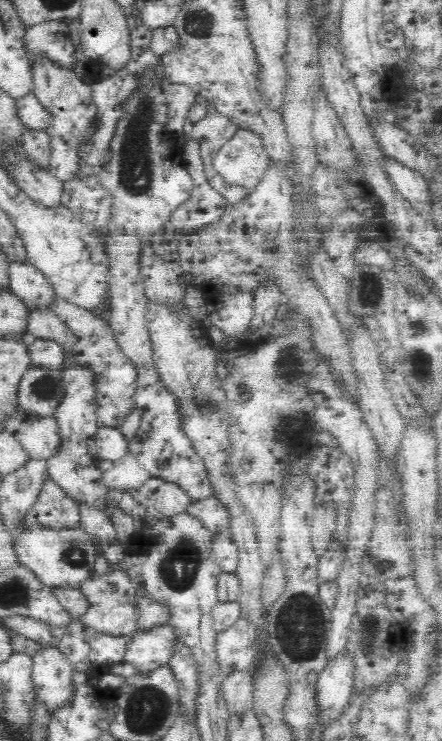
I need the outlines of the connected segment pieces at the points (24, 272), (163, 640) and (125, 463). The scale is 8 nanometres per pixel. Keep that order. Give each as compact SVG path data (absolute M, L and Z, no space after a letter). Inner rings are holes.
M26 258L7 260L9 288L23 301L27 308L48 306L52 300L53 289L49 278Z
M164 624L148 632L137 635L132 633L130 636L123 661L134 665L137 672L146 673L168 665L177 640L170 625Z
M126 452L119 460L103 466L100 479L107 488L118 488L124 491L142 486L150 478L152 476L140 464L136 456L132 452Z

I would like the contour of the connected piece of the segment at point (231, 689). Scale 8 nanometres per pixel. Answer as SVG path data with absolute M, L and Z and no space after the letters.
M247 670L227 675L221 684L221 691L228 702L227 707L231 715L240 716L246 713L246 710L253 710L254 683Z

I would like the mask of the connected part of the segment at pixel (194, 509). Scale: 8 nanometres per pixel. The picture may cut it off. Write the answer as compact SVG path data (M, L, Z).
M206 498L192 502L186 514L200 520L202 526L212 534L229 529L229 512L217 498Z

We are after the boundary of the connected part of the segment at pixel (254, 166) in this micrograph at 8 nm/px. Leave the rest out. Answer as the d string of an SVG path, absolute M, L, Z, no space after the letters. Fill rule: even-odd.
M232 130L229 139L213 157L213 166L228 184L250 194L272 168L259 135L250 130Z

